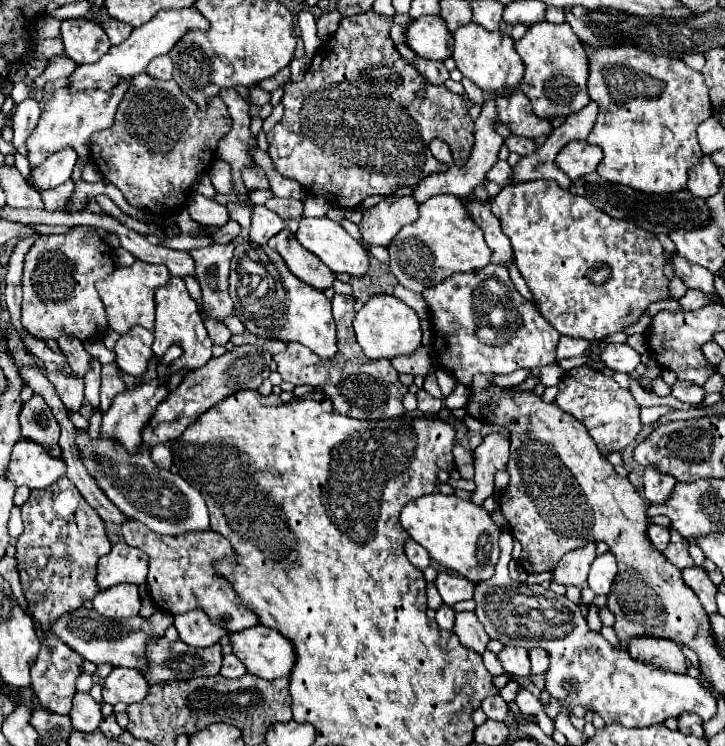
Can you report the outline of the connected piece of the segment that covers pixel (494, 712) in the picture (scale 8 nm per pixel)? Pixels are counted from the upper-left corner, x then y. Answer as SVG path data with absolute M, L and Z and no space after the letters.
M500 695L484 699L480 709L486 713L488 719L496 719L496 721L504 721L504 717L508 715L508 705L506 705L506 701Z

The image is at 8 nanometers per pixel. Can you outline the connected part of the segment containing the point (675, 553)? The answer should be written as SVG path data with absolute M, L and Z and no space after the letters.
M670 527L670 543L668 547L662 551L664 557L674 563L678 569L686 569L686 567L694 567L692 557L688 555L688 539L684 539L674 527Z

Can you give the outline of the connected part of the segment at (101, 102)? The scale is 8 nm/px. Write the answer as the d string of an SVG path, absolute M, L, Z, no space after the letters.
M130 79L120 81L120 85L116 85L116 89L112 89L112 91L90 89L86 93L76 93L76 95L68 93L68 87L56 89L54 95L50 97L50 101L44 105L36 129L26 139L30 167L32 169L38 167L48 155L52 155L52 153L56 153L58 149L64 149L64 147L72 147L72 149L78 151L80 157L86 157L90 153L88 137L92 133L112 125L112 117L114 117L114 113L118 109L118 103L122 101L122 97L126 93L128 83L130 83Z

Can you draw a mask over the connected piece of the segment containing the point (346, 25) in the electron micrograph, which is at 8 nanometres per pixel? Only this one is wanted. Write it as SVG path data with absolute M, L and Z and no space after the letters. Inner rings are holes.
M374 11L344 17L334 37L318 47L304 79L284 85L284 115L266 133L268 155L274 169L298 181L310 195L324 195L334 207L352 209L370 195L392 195L400 187L416 185L432 173L444 173L448 165L436 161L428 149L434 137L450 145L458 167L468 161L474 145L474 121L468 115L466 101L444 85L428 85L394 49L390 25L390 17L382 17ZM418 89L424 89L426 95L414 97Z

